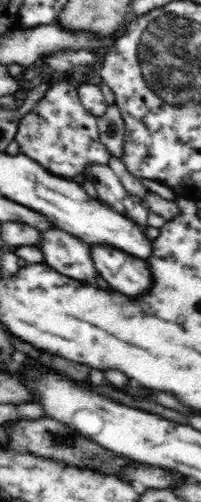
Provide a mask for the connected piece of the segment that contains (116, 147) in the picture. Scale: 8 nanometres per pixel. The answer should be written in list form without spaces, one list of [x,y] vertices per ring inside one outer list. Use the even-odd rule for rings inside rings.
[[[114,103],[108,105],[106,112],[97,117],[97,127],[102,144],[111,156],[122,159],[124,154],[124,119],[120,109]]]

